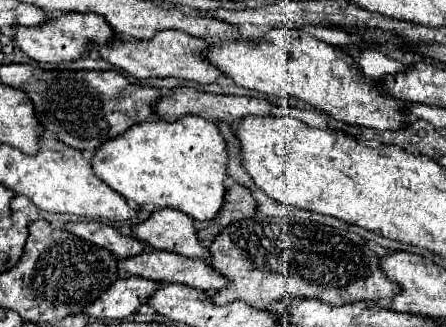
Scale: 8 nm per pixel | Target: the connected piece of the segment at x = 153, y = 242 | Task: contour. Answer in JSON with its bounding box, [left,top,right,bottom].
[133,209,211,259]

